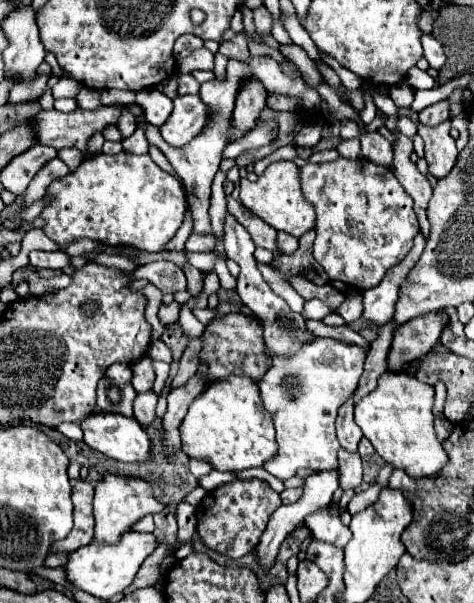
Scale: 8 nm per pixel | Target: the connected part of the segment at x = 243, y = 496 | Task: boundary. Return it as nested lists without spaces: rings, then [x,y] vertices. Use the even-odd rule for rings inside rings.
[[[263,480],[227,482],[207,492],[207,496],[197,506],[197,534],[209,550],[215,550],[229,558],[241,558],[257,546],[271,514],[279,506],[281,506],[279,494]]]

